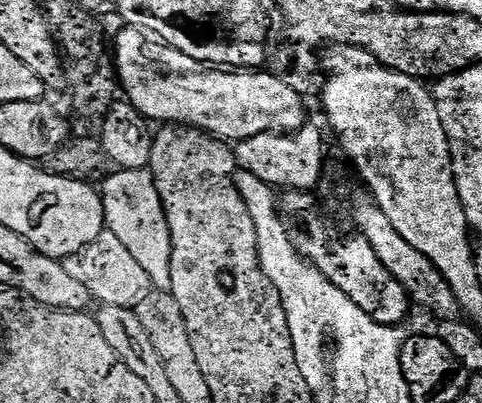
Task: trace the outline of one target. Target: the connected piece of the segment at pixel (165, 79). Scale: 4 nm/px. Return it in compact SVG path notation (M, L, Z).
M128 24L120 29L115 36L115 48L113 44L117 80L127 103L133 105L149 122L163 120L159 122L167 126L190 126L192 129L208 132L210 136L218 136L224 142L248 140L266 132L290 134L303 127L304 97L281 82L281 78L277 78L271 71L250 68L228 70L223 66L208 66L197 58L189 58L189 54L181 54L181 50L164 40L153 38L146 28Z

